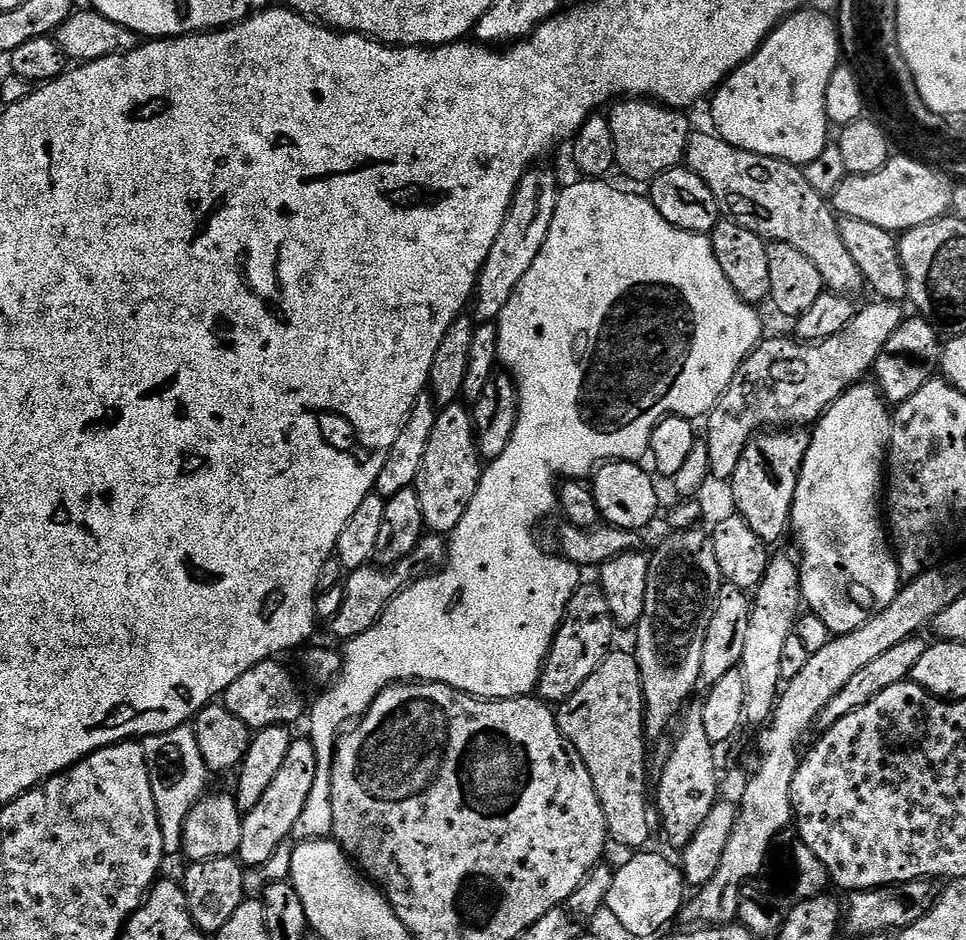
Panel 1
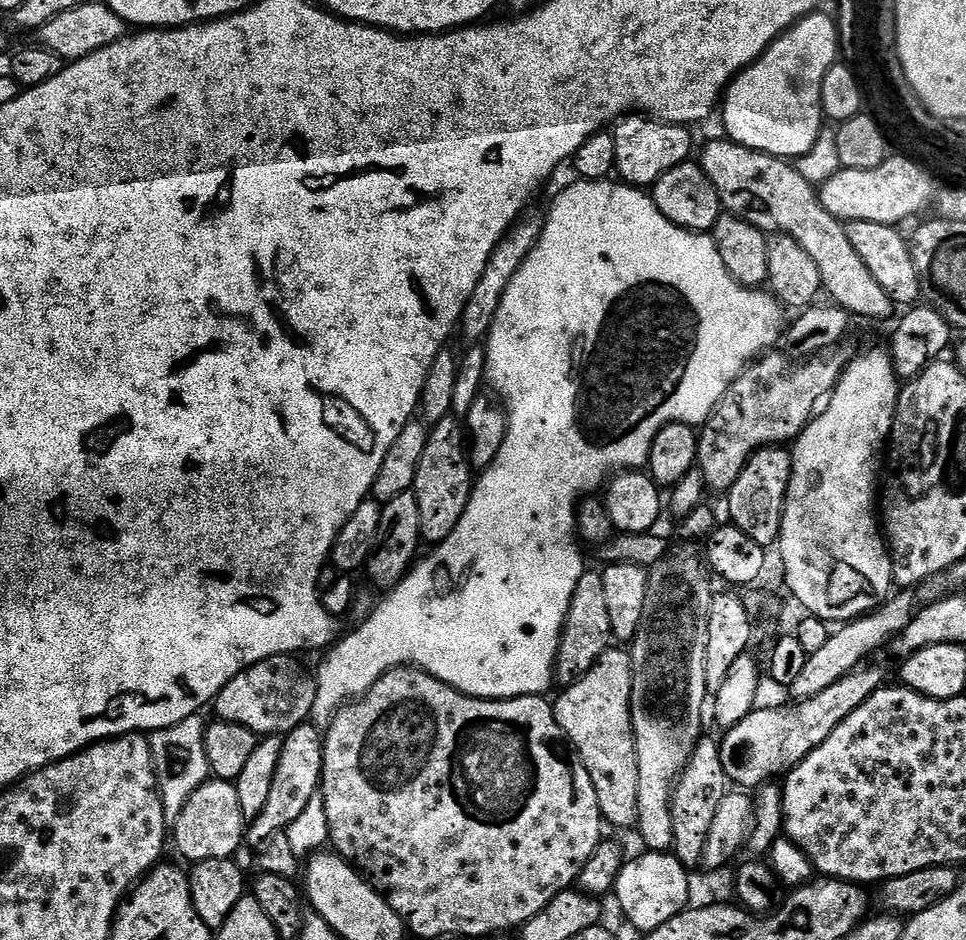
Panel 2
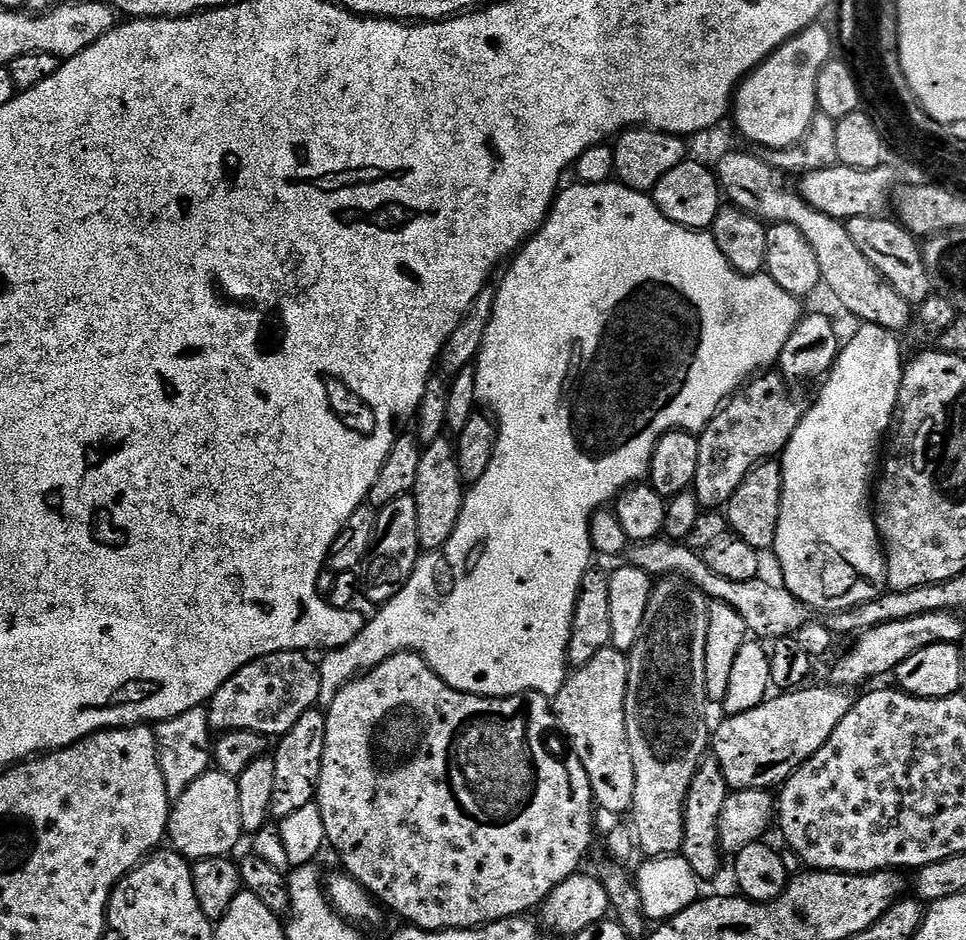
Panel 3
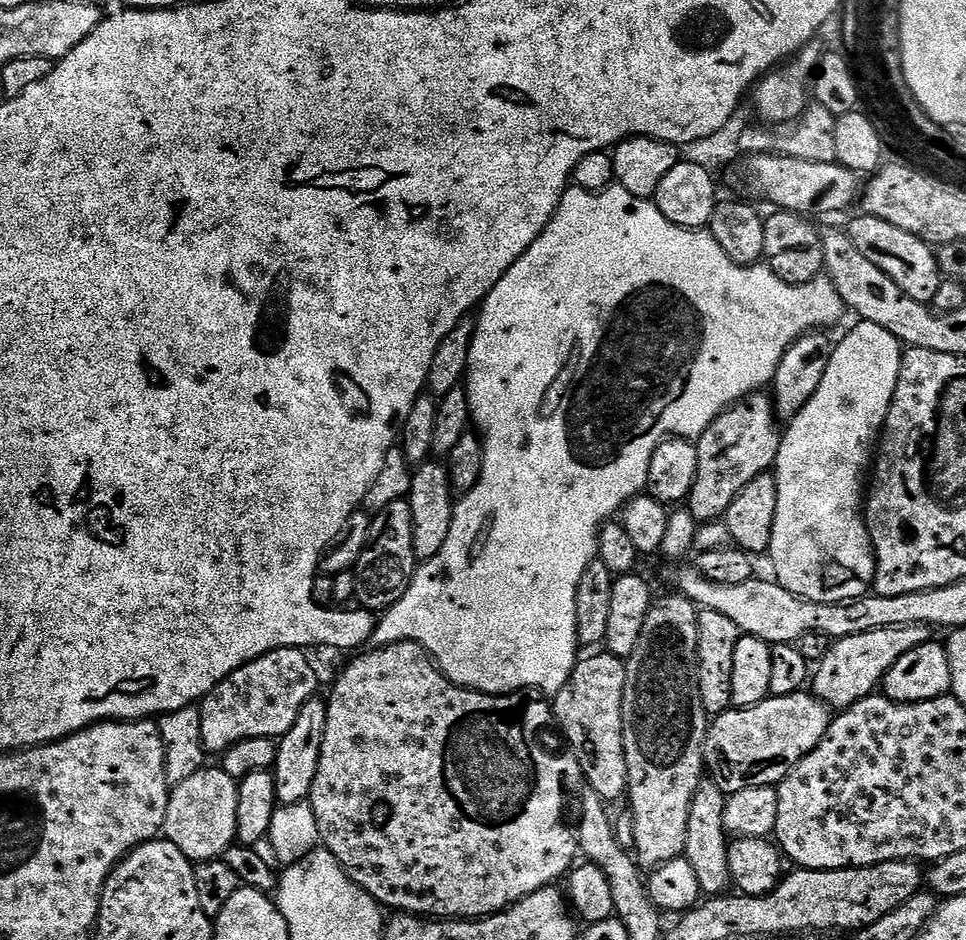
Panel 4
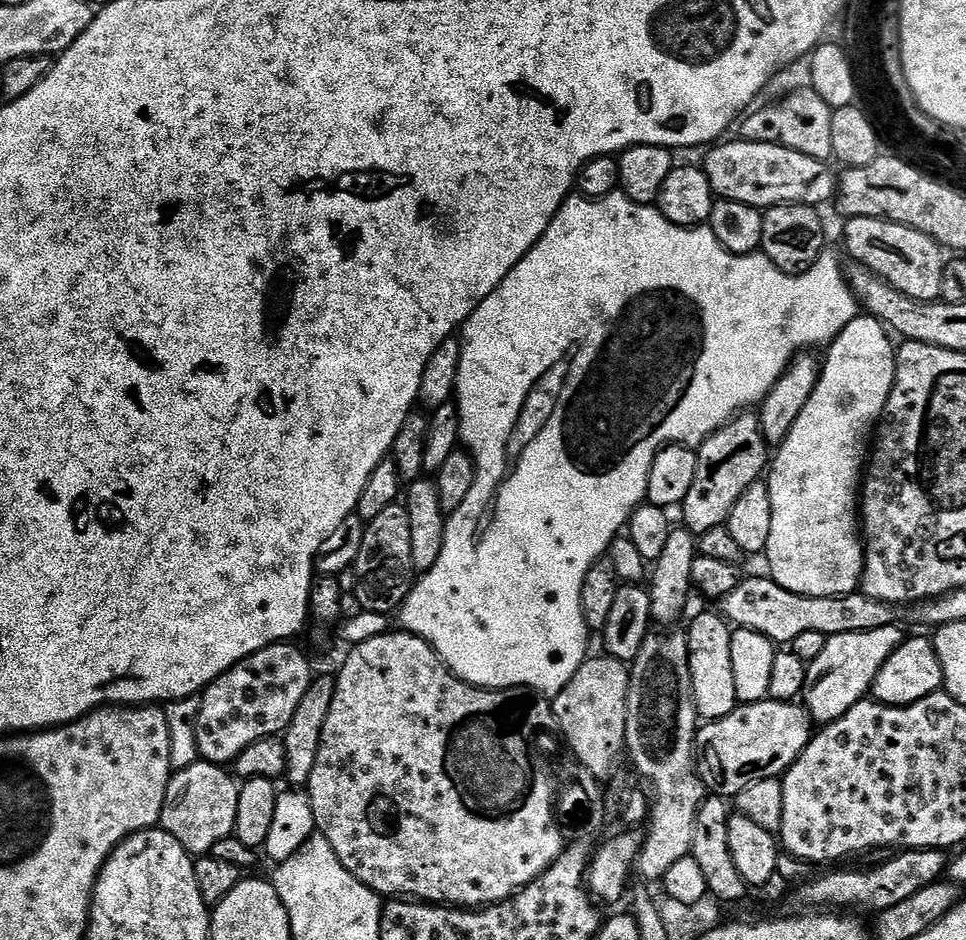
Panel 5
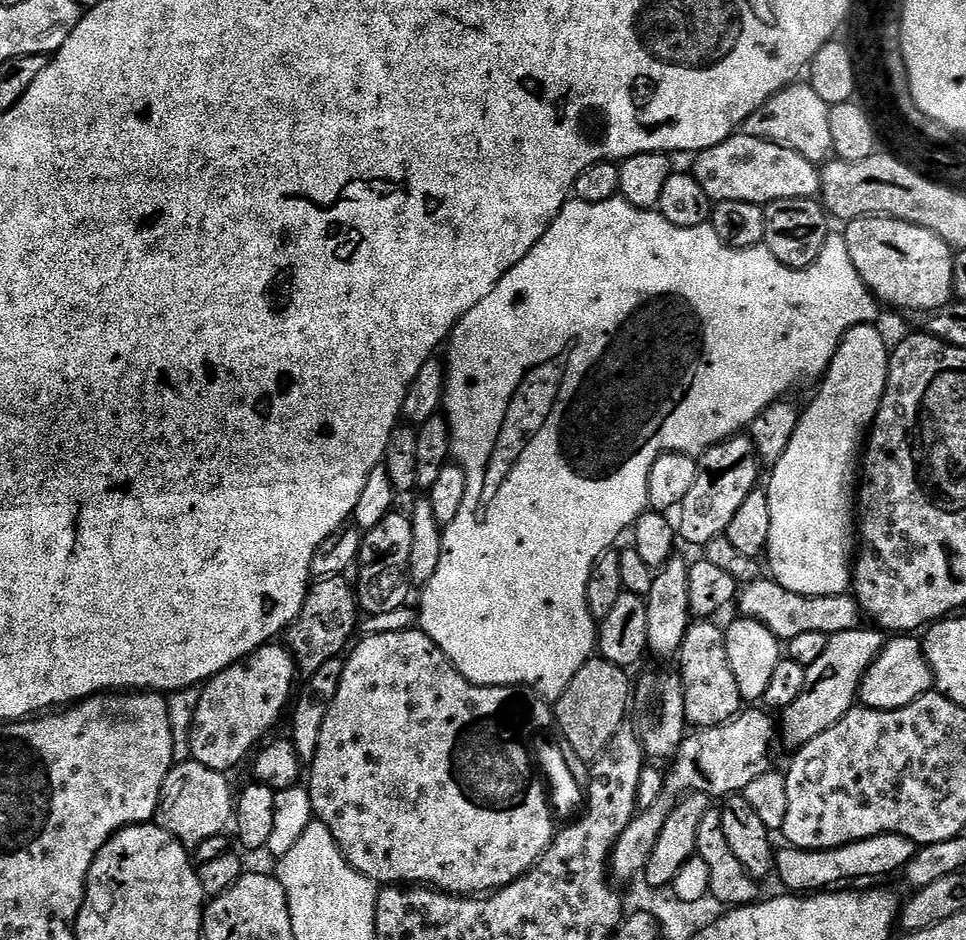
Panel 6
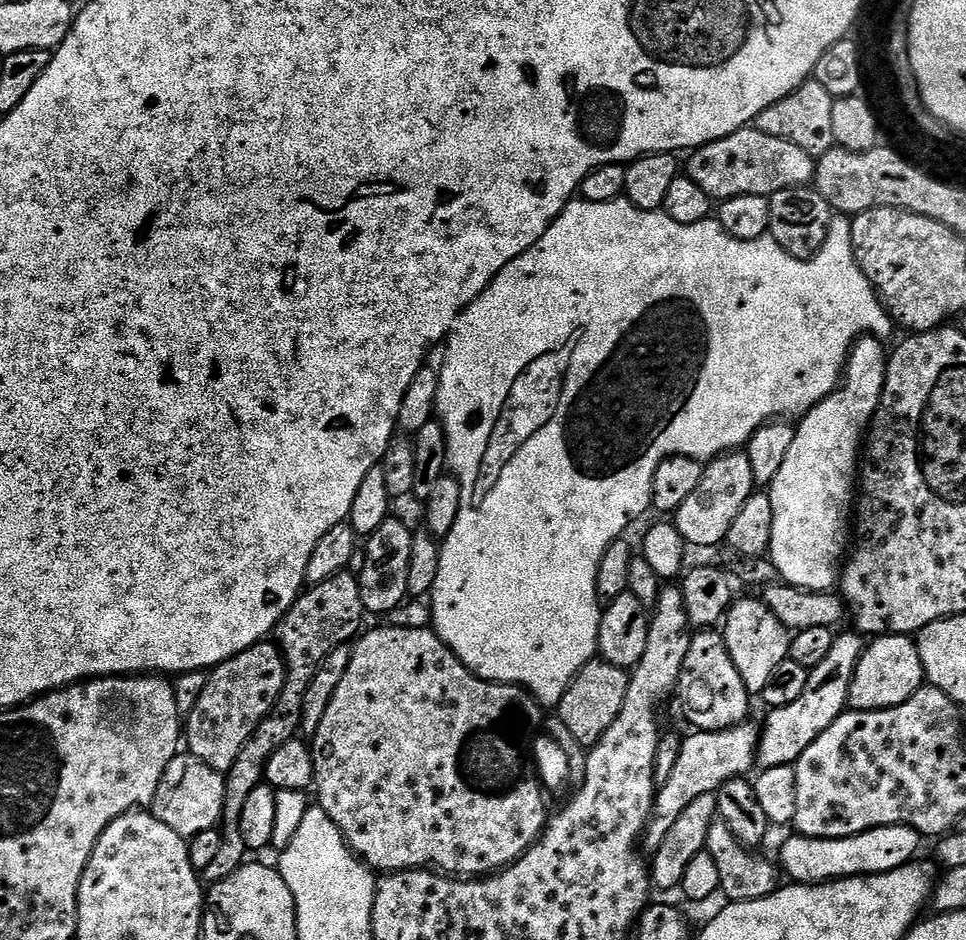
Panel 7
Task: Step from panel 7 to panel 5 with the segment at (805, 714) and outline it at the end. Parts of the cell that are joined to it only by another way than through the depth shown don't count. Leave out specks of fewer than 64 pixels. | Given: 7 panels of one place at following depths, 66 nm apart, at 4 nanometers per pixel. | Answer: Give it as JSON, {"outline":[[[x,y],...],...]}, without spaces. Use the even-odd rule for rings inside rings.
{"outline":[[[896,624],[882,630],[862,630],[828,637],[822,654],[808,664],[806,691],[802,696],[803,707],[808,709],[813,721],[820,726],[832,724],[865,699],[871,693],[874,678],[878,670],[882,670],[886,658],[890,658],[905,639],[906,632]]]}

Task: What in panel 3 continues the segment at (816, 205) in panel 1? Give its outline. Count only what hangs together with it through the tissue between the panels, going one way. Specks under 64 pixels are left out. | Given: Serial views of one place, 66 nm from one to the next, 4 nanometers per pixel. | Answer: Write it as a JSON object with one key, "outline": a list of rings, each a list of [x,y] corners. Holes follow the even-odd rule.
{"outline":[[[733,150],[725,154],[720,161],[714,165],[714,171],[717,180],[720,182],[723,195],[728,196],[735,207],[741,208],[743,212],[748,212],[751,216],[756,216],[759,220],[773,224],[790,224],[798,226],[798,230],[802,230],[802,234],[806,237],[806,242],[810,242],[810,246],[814,246],[814,254],[818,254],[818,270],[823,287],[832,291],[832,296],[849,312],[852,316],[857,316],[857,321],[865,324],[877,324],[886,330],[897,334],[903,333],[903,328],[908,323],[913,323],[914,308],[913,305],[906,302],[906,298],[902,298],[902,294],[898,294],[898,290],[894,290],[894,286],[890,286],[890,282],[883,276],[877,268],[870,266],[870,262],[866,262],[866,254],[862,254],[862,250],[858,250],[858,245],[854,243],[854,238],[850,238],[847,223],[843,220],[835,220],[826,214],[822,214],[818,210],[814,210],[808,205],[799,191],[795,187],[788,185],[789,177],[783,171],[770,166],[764,161],[763,155],[751,156],[748,152],[739,152]]]}

